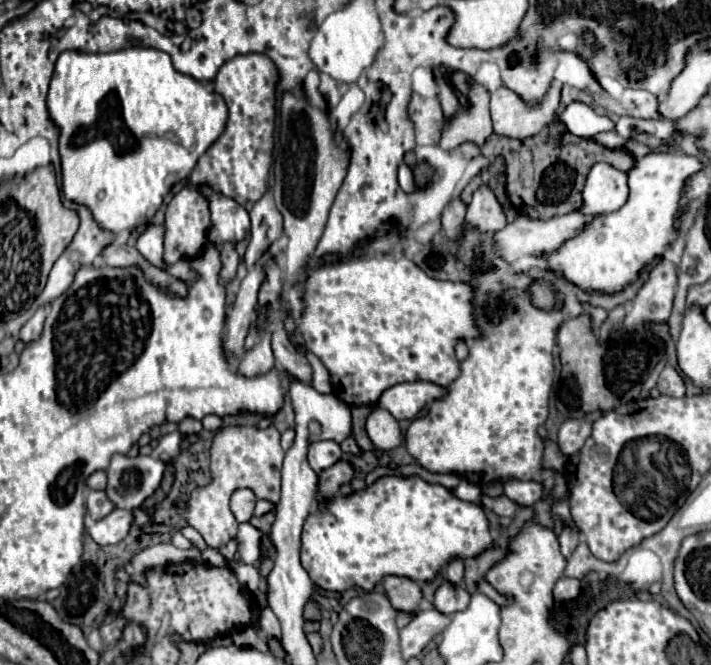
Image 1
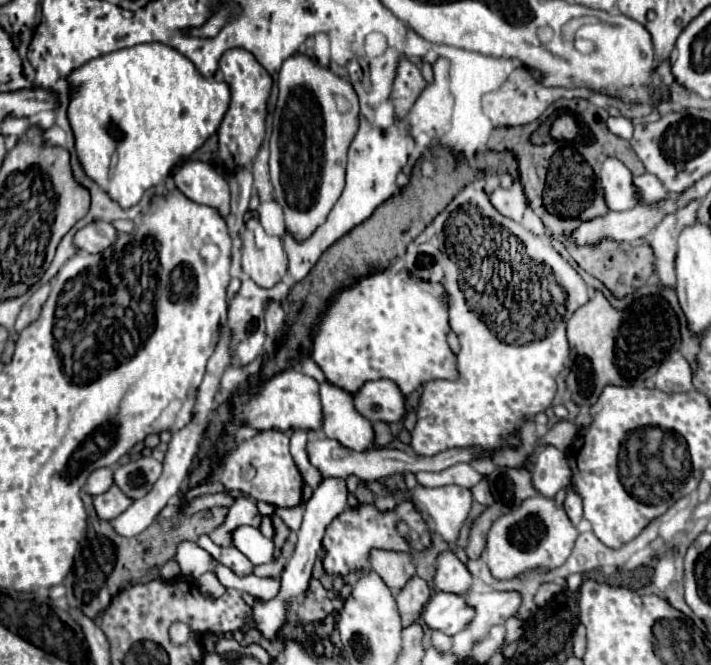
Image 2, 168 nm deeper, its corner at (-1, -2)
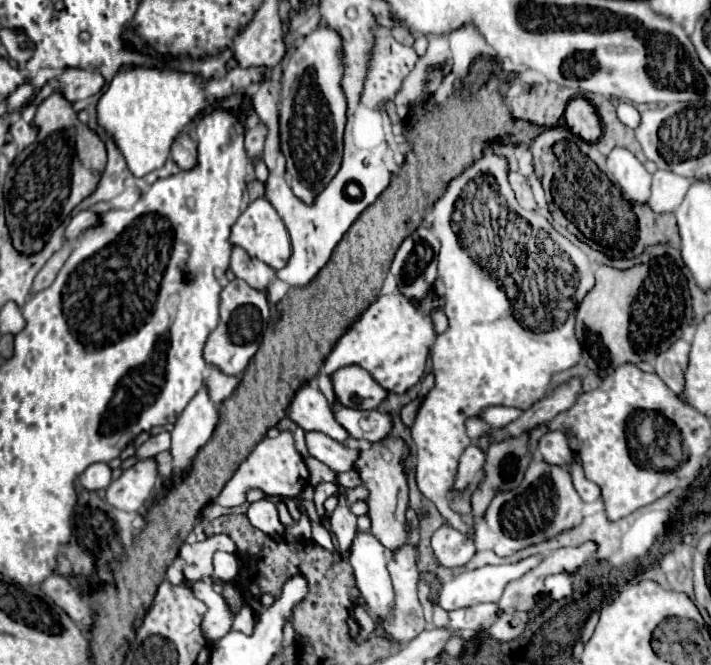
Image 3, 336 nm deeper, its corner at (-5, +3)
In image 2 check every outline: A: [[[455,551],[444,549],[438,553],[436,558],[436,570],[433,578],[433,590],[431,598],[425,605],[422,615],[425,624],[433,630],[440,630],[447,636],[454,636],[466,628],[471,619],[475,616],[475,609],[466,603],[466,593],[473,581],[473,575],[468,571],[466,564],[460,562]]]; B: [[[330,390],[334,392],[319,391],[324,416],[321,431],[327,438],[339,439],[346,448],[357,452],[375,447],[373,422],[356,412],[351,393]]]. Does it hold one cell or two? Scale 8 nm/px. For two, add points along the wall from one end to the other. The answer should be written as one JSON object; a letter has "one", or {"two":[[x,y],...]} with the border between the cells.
{"A":{"two":[[434,591],[442,590],[465,594]]},"B":"one"}

